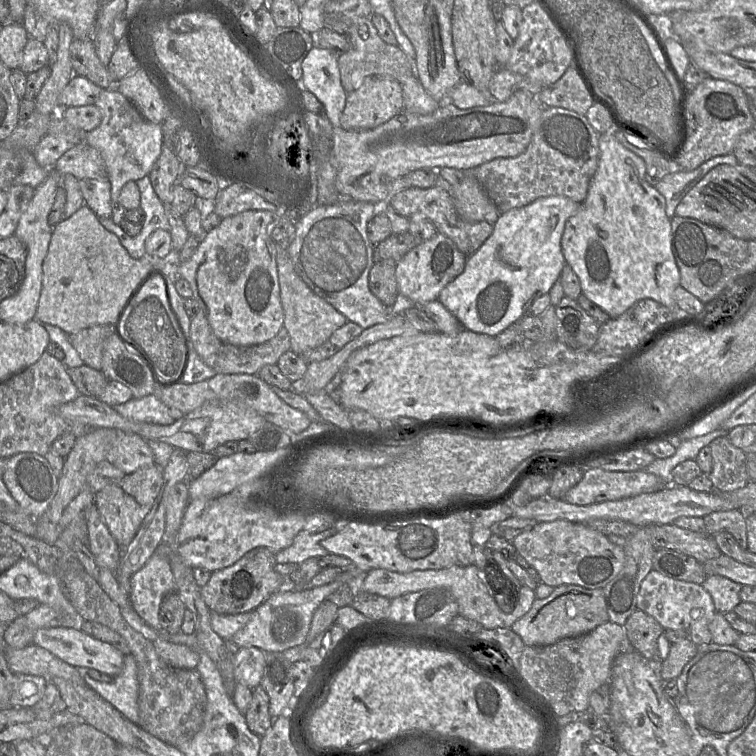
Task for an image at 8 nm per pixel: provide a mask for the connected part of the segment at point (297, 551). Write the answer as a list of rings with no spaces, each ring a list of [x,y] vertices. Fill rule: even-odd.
[[[335,523],[333,527],[320,533],[310,534],[301,530],[291,546],[275,554],[278,564],[301,564],[308,558],[321,558],[328,551],[321,546],[321,541],[332,537],[343,528],[343,524]]]

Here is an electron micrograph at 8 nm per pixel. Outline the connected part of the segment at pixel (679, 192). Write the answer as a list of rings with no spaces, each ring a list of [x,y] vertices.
[[[733,153],[714,157],[695,170],[689,172],[674,172],[666,175],[654,187],[661,193],[666,201],[666,215],[672,219],[675,215],[677,205],[682,198],[716,166],[727,164],[735,166],[738,163]]]

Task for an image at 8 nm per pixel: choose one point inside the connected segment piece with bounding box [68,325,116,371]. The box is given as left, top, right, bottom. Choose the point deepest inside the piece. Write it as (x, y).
(89, 342)

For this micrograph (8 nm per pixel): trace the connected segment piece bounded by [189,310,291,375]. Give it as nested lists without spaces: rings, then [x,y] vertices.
[[[200,310],[193,318],[190,318],[189,346],[193,347],[202,361],[215,370],[217,374],[257,375],[262,367],[277,364],[279,358],[291,350],[290,337],[284,326],[274,338],[259,345],[241,347],[224,343],[215,336],[203,310]]]

